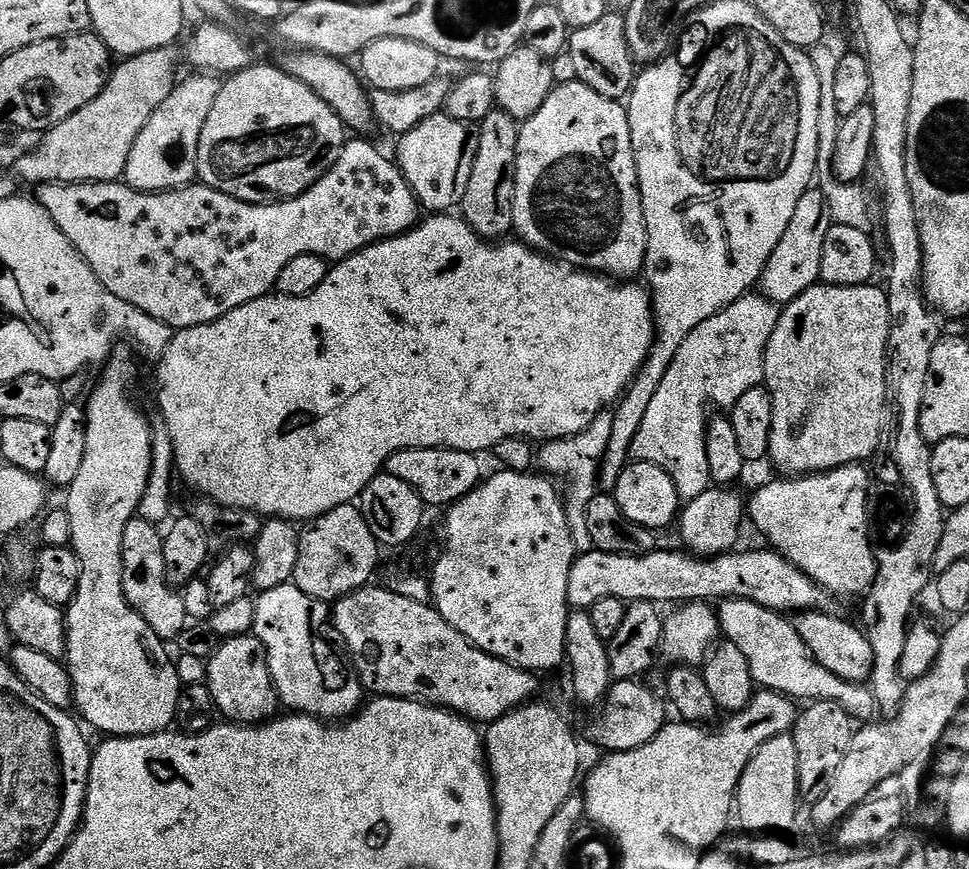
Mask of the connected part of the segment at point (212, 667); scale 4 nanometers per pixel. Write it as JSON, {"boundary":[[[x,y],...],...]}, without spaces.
{"boundary":[[[255,634],[230,637],[223,642],[217,643],[216,651],[206,661],[206,683],[216,703],[215,711],[219,715],[221,712],[224,715],[221,717],[225,721],[255,726],[265,723],[277,715],[278,697],[276,695],[276,687],[272,685],[272,675],[268,669],[266,650]]]}

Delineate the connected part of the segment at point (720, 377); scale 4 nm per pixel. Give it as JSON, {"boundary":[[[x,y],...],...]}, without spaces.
{"boundary":[[[763,294],[744,296],[714,314],[714,318],[706,318],[706,322],[682,342],[682,350],[678,350],[674,362],[670,362],[670,370],[666,370],[662,386],[658,386],[646,409],[638,434],[634,434],[631,459],[666,470],[681,501],[697,498],[713,487],[706,458],[708,407],[717,404],[731,410],[746,390],[764,384],[766,346],[770,334],[774,334],[774,326],[778,326],[781,311],[781,305]]]}

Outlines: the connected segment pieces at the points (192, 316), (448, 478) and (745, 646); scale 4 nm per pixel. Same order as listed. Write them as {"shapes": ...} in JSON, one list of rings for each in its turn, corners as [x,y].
{"shapes":[[[[352,138],[345,143],[342,154],[338,162],[326,175],[310,190],[298,194],[289,200],[279,202],[269,202],[267,204],[247,204],[238,198],[230,198],[230,194],[222,194],[213,188],[207,188],[205,184],[193,182],[187,188],[179,188],[173,192],[139,192],[128,187],[127,183],[117,182],[114,184],[41,184],[35,189],[34,199],[41,204],[54,218],[54,226],[70,238],[74,250],[82,254],[82,258],[94,270],[98,282],[114,294],[114,298],[122,298],[130,306],[142,310],[142,314],[150,314],[150,318],[158,318],[158,322],[166,322],[174,330],[181,328],[193,328],[214,322],[222,318],[222,314],[230,314],[230,310],[238,310],[238,306],[246,306],[246,302],[254,302],[258,298],[269,295],[275,289],[278,282],[278,274],[282,274],[282,269],[294,258],[302,258],[302,254],[314,254],[318,258],[329,262],[339,262],[352,256],[355,252],[361,252],[364,248],[369,248],[372,244],[377,244],[380,240],[389,240],[391,236],[401,236],[404,232],[415,228],[418,223],[418,205],[416,196],[410,190],[404,175],[400,172],[400,167],[396,165],[395,159],[383,156],[368,138]]],[[[407,448],[398,450],[389,458],[386,472],[387,475],[406,482],[410,490],[422,497],[425,505],[451,506],[482,483],[480,460],[481,457],[475,452],[463,452],[453,448]]],[[[749,599],[723,600],[716,610],[721,635],[746,657],[753,683],[761,689],[778,692],[787,698],[801,702],[834,701],[843,706],[853,721],[867,723],[877,715],[876,700],[871,687],[846,682],[814,659],[802,638],[799,638],[795,623],[783,613],[758,606]]]]}

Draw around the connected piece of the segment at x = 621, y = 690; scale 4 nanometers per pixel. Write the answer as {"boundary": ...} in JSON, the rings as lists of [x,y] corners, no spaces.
{"boundary":[[[639,679],[615,681],[599,705],[600,717],[589,726],[588,736],[594,743],[601,744],[605,753],[638,750],[638,746],[646,746],[650,738],[654,738],[664,729],[665,705],[662,700],[660,705],[659,698],[640,683],[644,682]]]}

